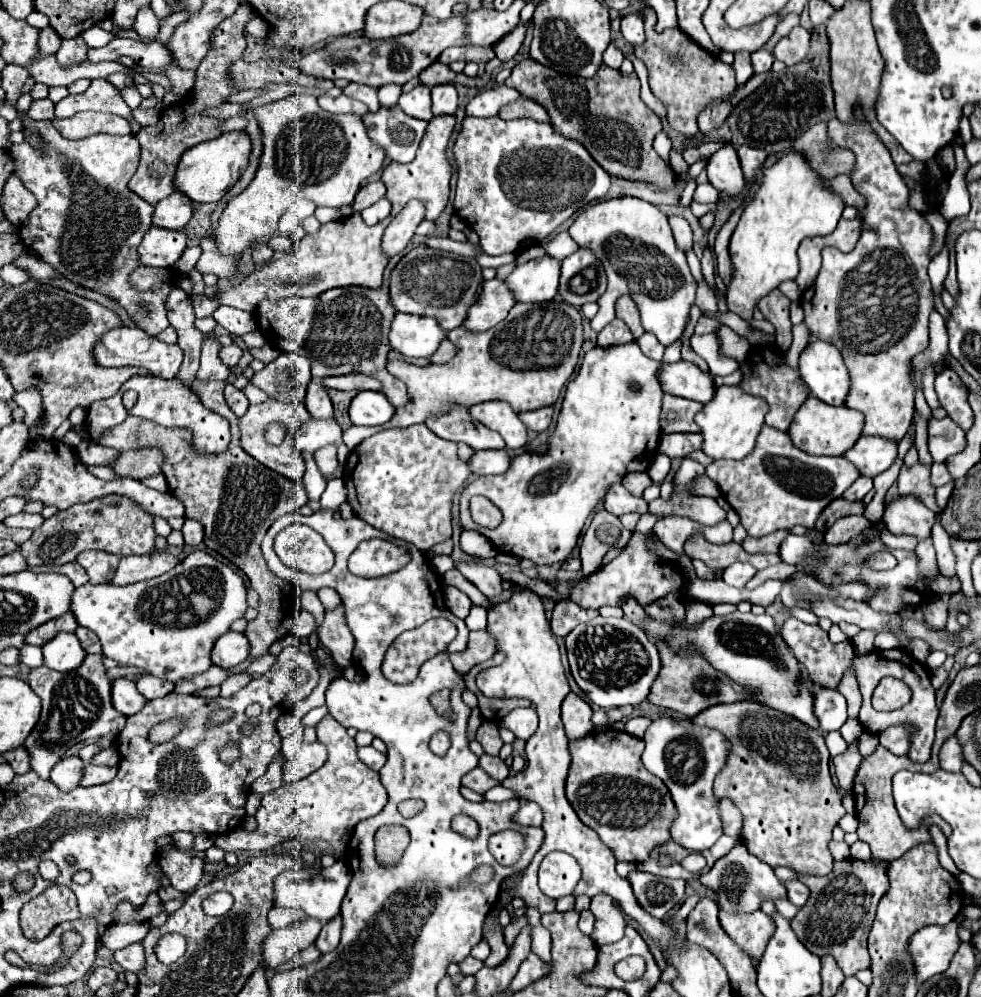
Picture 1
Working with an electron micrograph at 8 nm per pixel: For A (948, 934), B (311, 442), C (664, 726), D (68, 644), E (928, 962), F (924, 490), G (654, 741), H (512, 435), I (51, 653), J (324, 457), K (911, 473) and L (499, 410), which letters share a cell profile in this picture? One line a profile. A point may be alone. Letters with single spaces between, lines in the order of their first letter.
A E
B
C G
D I
F K
H L
J

